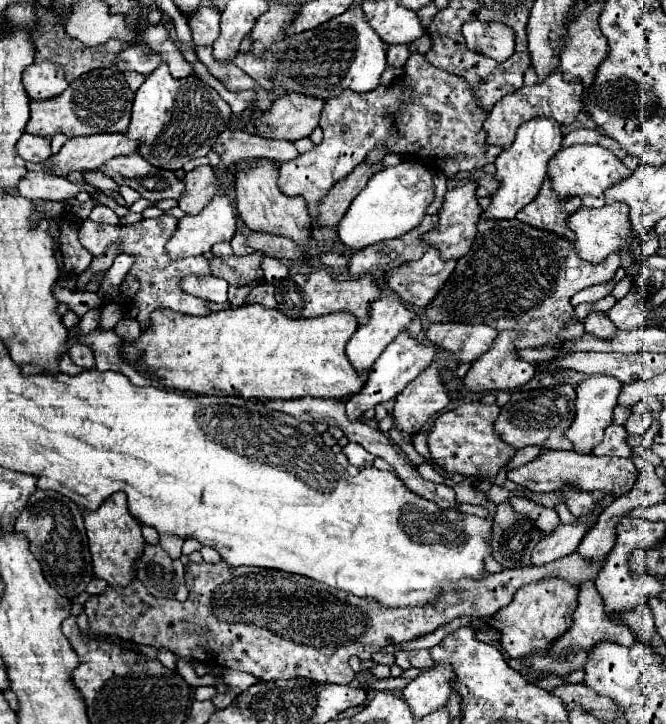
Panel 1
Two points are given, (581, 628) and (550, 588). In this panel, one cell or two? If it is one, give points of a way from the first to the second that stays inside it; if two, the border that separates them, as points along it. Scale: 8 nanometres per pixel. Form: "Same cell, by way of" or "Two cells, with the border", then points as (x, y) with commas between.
Two cells, with the border (531, 653), (547, 649), (549, 644), (557, 639), (557, 636), (565, 633), (572, 626), (572, 613), (576, 610), (578, 604), (579, 586)

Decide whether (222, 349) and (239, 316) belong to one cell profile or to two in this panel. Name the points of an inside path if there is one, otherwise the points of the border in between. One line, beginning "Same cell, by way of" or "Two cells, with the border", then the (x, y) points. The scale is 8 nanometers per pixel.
Same cell, by way of (227, 333)

